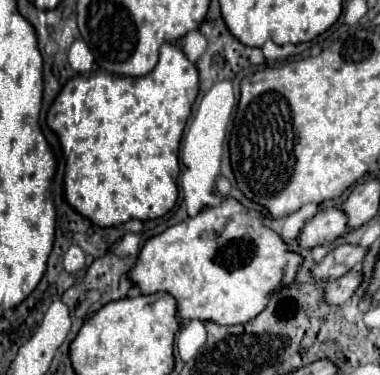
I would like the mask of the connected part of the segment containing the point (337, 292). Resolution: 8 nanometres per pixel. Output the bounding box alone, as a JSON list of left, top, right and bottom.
[326,270,362,306]

